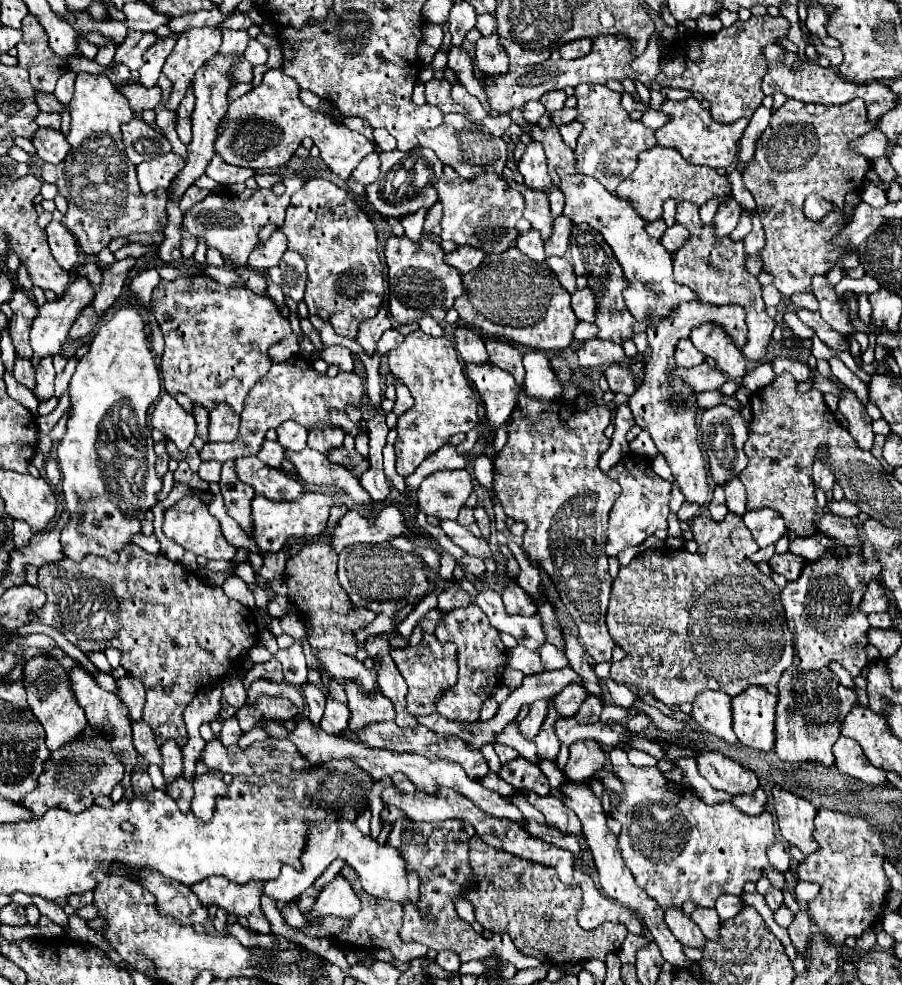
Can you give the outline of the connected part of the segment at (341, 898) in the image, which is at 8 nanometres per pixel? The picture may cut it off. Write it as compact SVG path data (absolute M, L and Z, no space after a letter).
M337 875L319 893L315 907L311 911L311 917L321 919L327 915L333 915L333 917L341 917L341 919L351 919L353 915L359 913L359 909L361 909L361 901L355 895L353 887L349 885L349 881L345 877Z

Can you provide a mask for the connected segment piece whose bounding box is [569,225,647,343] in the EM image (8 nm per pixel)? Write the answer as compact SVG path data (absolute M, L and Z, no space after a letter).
M573 225L571 235L569 235L569 253L571 253L571 261L575 267L577 275L587 275L589 279L589 287L595 289L597 301L599 301L599 309L597 309L597 327L599 333L597 337L601 339L609 339L609 341L617 341L621 343L623 339L631 339L631 331L645 331L647 323L639 323L635 321L627 309L625 309L625 301L623 301L623 289L627 287L627 281L623 277L623 271L613 255L613 251L609 249L609 245L605 243L605 239L601 237L601 233L597 233L595 229L589 229L587 225Z

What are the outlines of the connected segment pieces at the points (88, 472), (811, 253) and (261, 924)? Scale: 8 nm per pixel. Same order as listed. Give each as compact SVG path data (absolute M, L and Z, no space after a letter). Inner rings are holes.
M127 299L125 305L117 307L99 325L89 353L77 363L69 381L71 415L67 419L67 431L55 447L57 465L63 477L63 497L69 513L69 523L61 533L61 545L63 555L73 561L79 561L89 553L115 561L119 551L131 543L131 537L141 533L141 521L145 519L145 513L155 507L157 493L163 489L163 479L155 473L157 455L153 451L151 429L147 427L147 409L161 393L161 375L157 359L149 347L141 309L131 299Z
M789 99L771 111L771 123L759 135L755 155L741 175L755 197L767 237L767 245L759 253L765 263L763 269L775 275L773 285L785 297L811 291L813 275L829 273L839 259L853 253L833 245L833 239L847 225L841 211L845 195L861 193L865 173L871 169L867 157L849 149L853 139L879 125L879 121L869 121L865 113L865 101L861 99L833 107ZM809 193L819 193L835 203L835 209L821 223L809 221L803 213L803 201Z
M213 876L193 885L193 893L205 907L217 905L229 915L247 917L253 931L271 933L271 923L261 911L261 885L263 881L247 881L245 885L237 885L223 876Z

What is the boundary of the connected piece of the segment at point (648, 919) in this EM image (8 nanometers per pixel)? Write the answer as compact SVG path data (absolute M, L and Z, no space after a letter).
M567 781L567 785L561 787L561 793L565 795L563 803L575 811L575 815L579 817L581 821L581 829L583 829L583 835L587 839L587 845L591 849L591 855L593 855L593 861L595 861L595 869L599 873L599 885L601 889L607 893L607 897L611 897L613 901L629 907L631 911L635 911L647 925L647 929L651 931L653 935L653 941L659 945L661 953L663 953L663 959L673 965L675 969L687 969L691 965L695 965L697 961L691 961L685 957L683 953L683 945L673 937L673 933L669 931L669 927L665 925L663 921L663 909L657 905L655 899L651 899L633 879L633 875L629 873L629 867L625 865L623 857L621 857L621 851L619 851L619 843L617 843L617 837L609 831L607 827L607 815L601 807L601 799L589 789L587 783L573 783L573 781Z

